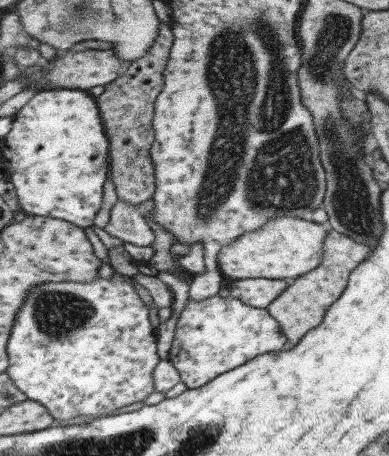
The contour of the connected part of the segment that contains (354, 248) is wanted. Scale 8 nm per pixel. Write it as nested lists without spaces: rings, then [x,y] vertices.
[[[328,226],[326,238],[322,244],[322,258],[318,268],[298,277],[296,282],[292,286],[288,286],[267,308],[270,314],[281,322],[283,334],[289,341],[289,348],[294,348],[305,338],[306,334],[310,333],[310,330],[317,328],[326,308],[332,305],[344,290],[350,271],[370,255],[370,247],[365,243],[356,242],[344,234],[338,234],[336,230],[332,230]]]

